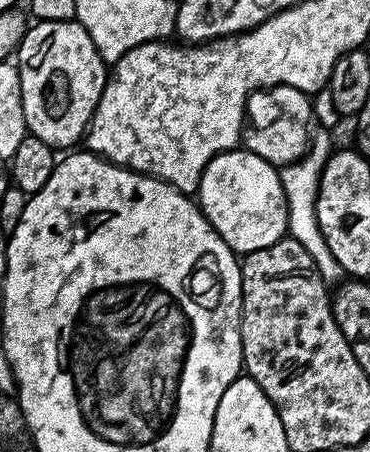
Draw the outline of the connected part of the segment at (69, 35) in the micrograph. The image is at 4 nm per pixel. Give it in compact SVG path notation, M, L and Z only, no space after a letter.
M77 19L73 21L39 21L27 28L16 50L16 64L20 71L20 91L24 99L24 119L29 136L48 143L55 151L70 151L83 140L90 120L102 98L108 76L107 62L96 51L88 31Z

